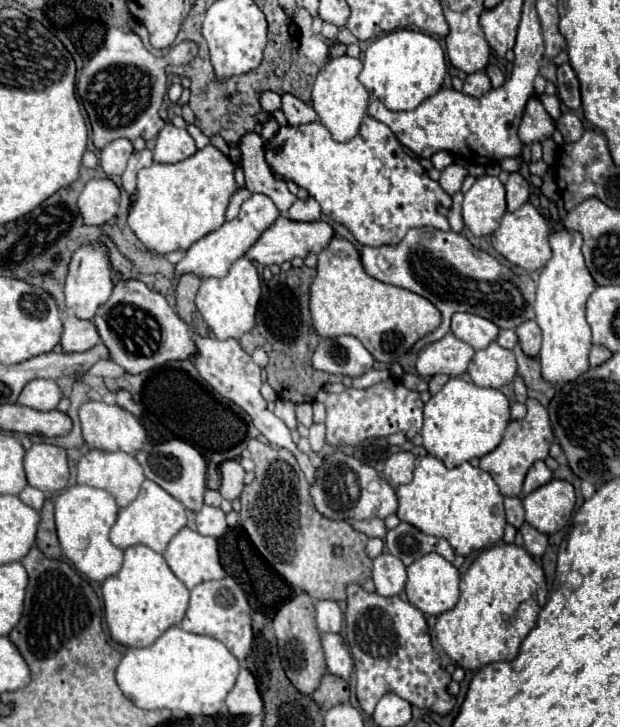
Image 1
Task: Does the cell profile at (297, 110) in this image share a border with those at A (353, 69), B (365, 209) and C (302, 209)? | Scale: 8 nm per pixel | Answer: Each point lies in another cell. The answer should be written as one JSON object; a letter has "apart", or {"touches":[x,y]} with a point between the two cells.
{"A":{"touches":[314,110]},"B":{"touches":[302,124]},"C":"apart"}

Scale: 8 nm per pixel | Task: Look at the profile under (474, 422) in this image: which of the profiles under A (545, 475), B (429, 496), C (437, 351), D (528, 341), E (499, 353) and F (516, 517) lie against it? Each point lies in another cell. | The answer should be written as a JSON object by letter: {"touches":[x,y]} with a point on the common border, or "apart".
{"A":"apart","B":{"touches":[444,463]},"C":{"touches":[457,376]},"D":"apart","E":{"touches":[481,386]},"F":"apart"}

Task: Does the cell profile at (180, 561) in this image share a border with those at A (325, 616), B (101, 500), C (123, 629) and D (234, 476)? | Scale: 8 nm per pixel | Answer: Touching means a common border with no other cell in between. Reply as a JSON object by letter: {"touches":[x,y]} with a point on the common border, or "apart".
{"A":"apart","B":"apart","C":{"touches":[174,572]},"D":"apart"}

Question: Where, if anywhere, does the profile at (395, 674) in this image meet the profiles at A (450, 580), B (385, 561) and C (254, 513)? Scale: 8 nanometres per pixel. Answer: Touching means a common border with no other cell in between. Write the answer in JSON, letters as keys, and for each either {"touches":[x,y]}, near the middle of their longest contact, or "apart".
{"A":{"touches":[413,604]},"B":{"touches":[387,596]},"C":{"touches":[354,583]}}

